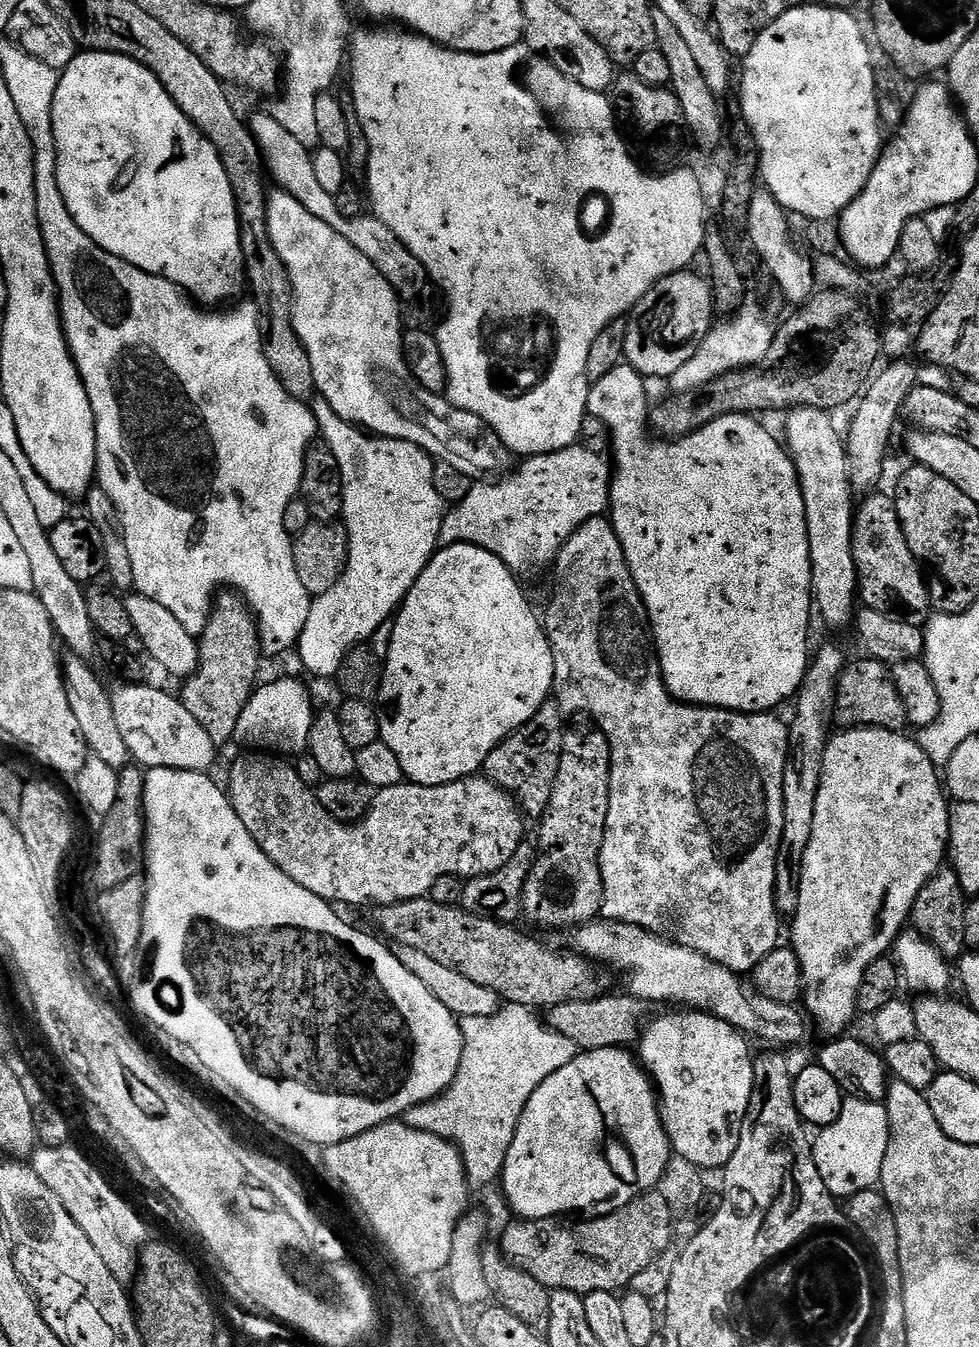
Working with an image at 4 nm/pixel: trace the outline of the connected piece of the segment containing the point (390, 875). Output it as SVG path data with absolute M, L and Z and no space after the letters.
M252 750L244 755L248 756L240 756L233 762L232 769L228 772L228 784L226 783L228 799L231 800L238 818L242 818L242 826L246 826L246 830L250 830L250 838L254 838L254 842L258 842L258 846L264 849L265 854L286 875L294 878L294 882L298 882L298 886L306 886L306 890L310 890L310 894L314 894L336 906L341 906L340 904L379 906L427 897L431 893L434 882L438 882L438 878L446 878L447 876L471 878L498 871L502 866L506 866L506 862L510 862L510 858L514 858L514 854L526 840L526 836L524 836L526 816L520 805L516 803L511 794L504 791L503 788L499 788L493 780L489 780L483 774L467 776L465 780L450 782L442 786L422 786L421 784L405 782L398 786L379 789L366 815L356 821L355 824L344 824L338 818L326 814L326 810L322 810L322 802L318 802L315 791L306 782L302 782L302 778L298 778L295 767L287 759L259 750Z

